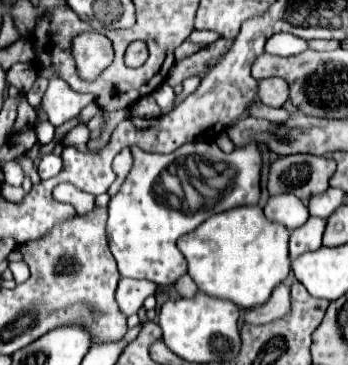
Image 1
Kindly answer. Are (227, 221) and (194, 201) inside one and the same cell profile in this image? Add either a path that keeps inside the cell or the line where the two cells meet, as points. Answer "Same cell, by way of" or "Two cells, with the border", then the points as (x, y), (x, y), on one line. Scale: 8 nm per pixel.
Two cells, with the border (187, 273), (187, 259), (177, 247), (177, 241), (181, 236), (193, 232), (195, 228), (198, 228), (211, 216), (239, 206), (258, 205)

